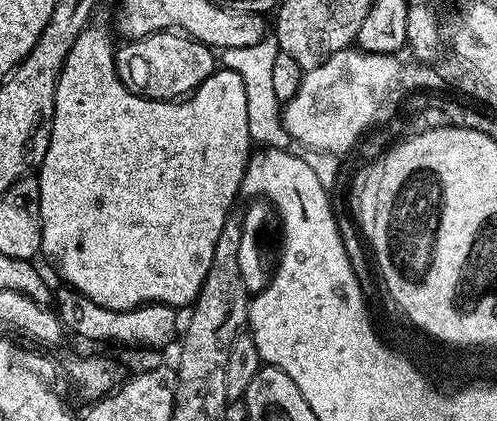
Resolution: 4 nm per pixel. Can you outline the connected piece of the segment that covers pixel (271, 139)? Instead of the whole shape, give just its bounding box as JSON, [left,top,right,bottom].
[220,35,291,149]

